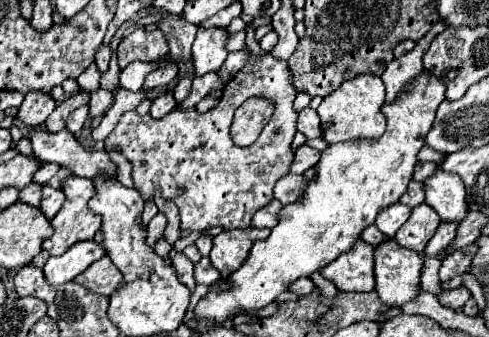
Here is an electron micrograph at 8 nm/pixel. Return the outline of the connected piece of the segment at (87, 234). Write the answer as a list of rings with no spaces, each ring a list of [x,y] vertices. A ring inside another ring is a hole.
[[[71,176],[61,182],[61,188],[65,192],[65,202],[55,218],[51,218],[53,236],[43,242],[43,250],[53,256],[63,254],[75,242],[91,240],[99,230],[99,216],[87,208],[93,196],[93,182]]]

